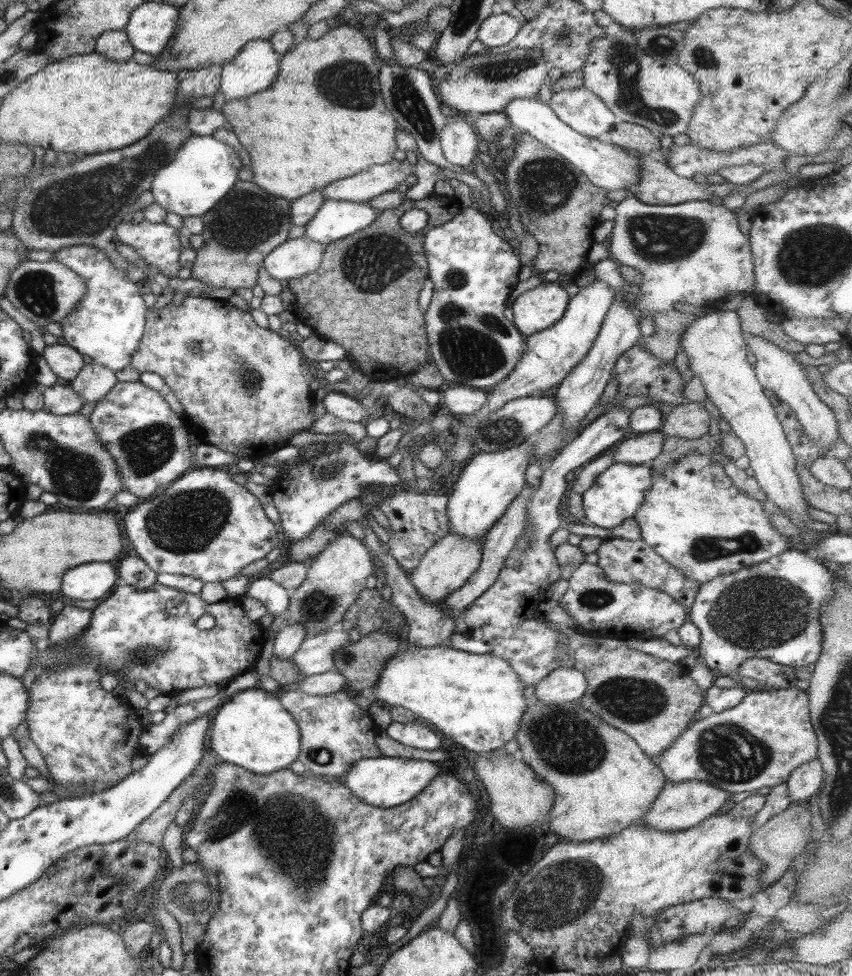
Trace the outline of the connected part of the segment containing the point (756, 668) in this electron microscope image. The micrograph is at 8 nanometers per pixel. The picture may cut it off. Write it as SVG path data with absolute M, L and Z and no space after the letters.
M749 658L739 664L737 675L757 680L760 684L770 684L777 689L795 687L798 678L794 674L794 668L787 667L767 658Z

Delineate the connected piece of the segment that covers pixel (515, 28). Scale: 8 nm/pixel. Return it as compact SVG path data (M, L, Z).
M508 13L492 14L482 21L478 28L477 39L485 44L489 51L495 51L496 48L506 46L514 40L522 24Z

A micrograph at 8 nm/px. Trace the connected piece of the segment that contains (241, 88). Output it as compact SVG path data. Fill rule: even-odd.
M268 40L247 42L232 62L221 66L220 92L226 100L232 100L268 88L276 78L282 57Z

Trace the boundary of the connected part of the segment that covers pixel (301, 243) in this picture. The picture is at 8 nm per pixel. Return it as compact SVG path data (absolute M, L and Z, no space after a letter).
M306 235L288 239L266 255L263 265L272 278L281 282L299 279L320 268L325 247Z

